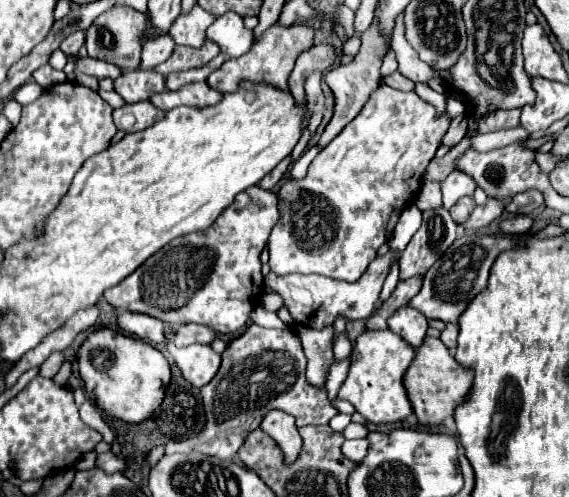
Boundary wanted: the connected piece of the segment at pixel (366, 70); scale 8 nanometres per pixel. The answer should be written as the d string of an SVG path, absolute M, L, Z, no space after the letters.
M373 20L373 24L361 34L361 50L353 58L353 62L347 64L347 66L337 66L337 68L327 72L325 82L327 82L327 86L331 88L331 92L335 96L335 108L333 108L333 118L329 120L329 124L325 126L325 130L323 130L323 134L317 142L319 148L325 148L361 112L361 108L369 100L371 92L379 86L379 68L381 68L385 50L387 50L387 40L379 30L379 22Z

